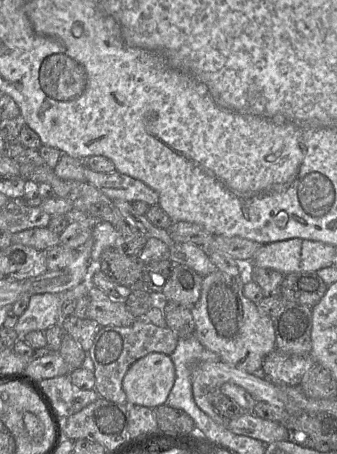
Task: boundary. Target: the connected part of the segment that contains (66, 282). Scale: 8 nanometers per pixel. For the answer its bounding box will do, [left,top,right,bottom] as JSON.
[23,237,93,295]

